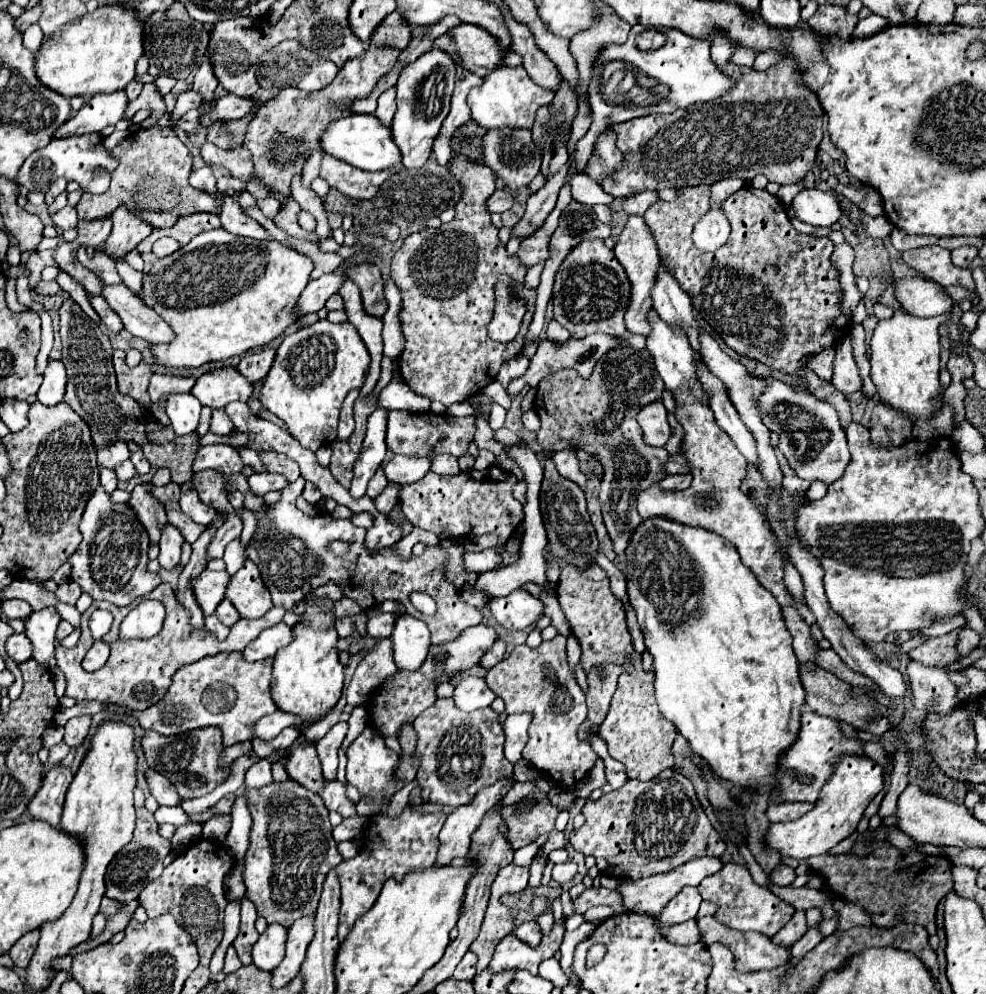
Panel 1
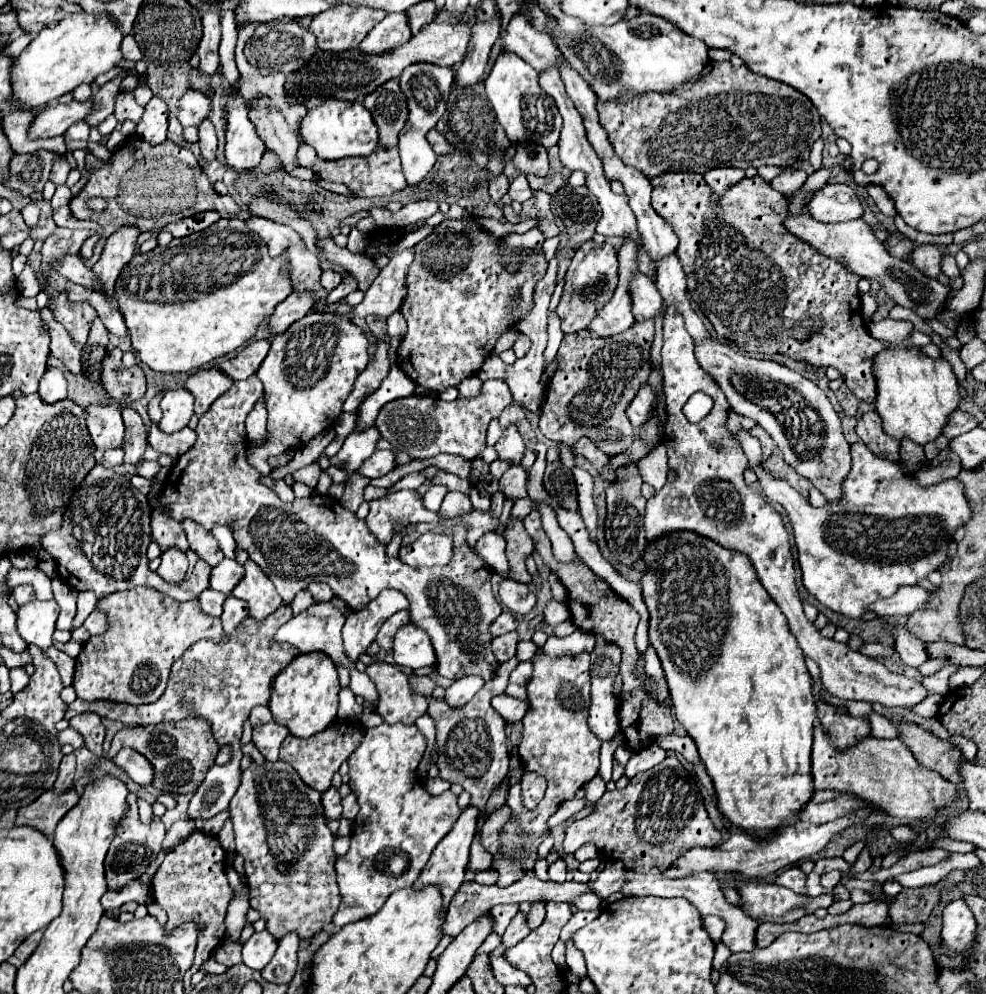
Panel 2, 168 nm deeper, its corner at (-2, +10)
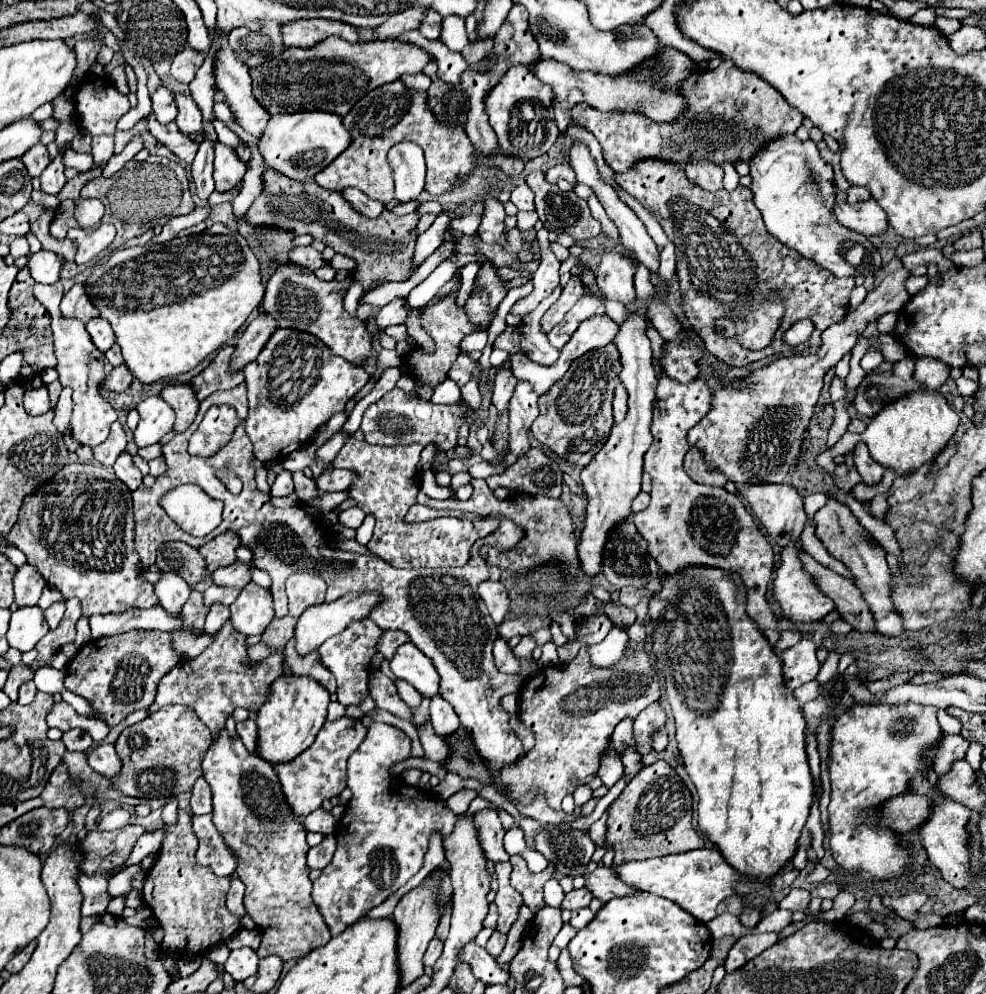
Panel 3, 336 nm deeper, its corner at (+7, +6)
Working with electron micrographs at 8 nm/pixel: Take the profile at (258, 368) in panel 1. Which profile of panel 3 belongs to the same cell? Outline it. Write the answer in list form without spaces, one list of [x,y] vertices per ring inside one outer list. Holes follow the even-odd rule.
[[[226,345],[218,351],[218,355],[212,359],[212,363],[190,381],[190,387],[196,391],[196,399],[204,401],[210,393],[220,389],[232,389],[244,381],[242,373],[228,373],[228,363],[234,347]]]

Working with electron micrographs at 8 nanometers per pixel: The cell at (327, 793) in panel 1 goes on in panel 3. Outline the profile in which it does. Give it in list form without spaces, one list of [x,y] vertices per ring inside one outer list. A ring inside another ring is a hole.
[[[316,809],[308,817],[304,817],[302,823],[304,823],[306,831],[314,831],[314,833],[322,833],[322,835],[336,833],[336,819],[330,813],[326,813],[324,809]]]

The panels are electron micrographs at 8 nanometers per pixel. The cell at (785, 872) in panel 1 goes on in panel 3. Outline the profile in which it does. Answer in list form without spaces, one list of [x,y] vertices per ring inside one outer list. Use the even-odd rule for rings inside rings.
[[[792,889],[782,901],[780,901],[780,909],[788,909],[788,911],[802,911],[808,913],[808,903],[810,903],[810,893],[806,889]]]

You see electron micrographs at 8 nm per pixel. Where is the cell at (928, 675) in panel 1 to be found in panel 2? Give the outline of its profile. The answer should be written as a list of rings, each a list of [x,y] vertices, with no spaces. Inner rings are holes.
[[[891,627],[891,631],[895,633],[895,649],[901,655],[901,661],[907,667],[919,669],[929,659],[929,655],[925,653],[923,641],[919,641],[917,637],[913,637],[905,627],[897,627],[897,629]]]

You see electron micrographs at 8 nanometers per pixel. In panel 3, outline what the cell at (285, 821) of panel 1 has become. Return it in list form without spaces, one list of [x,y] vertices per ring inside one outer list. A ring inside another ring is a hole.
[[[222,729],[202,759],[202,771],[204,771],[204,779],[212,789],[214,825],[224,835],[226,845],[234,849],[238,857],[236,875],[246,885],[244,905],[248,915],[258,923],[262,933],[258,957],[264,959],[268,955],[278,955],[282,961],[302,959],[310,951],[328,943],[332,935],[328,933],[328,927],[324,925],[324,919],[310,895],[312,881],[308,879],[310,871],[306,865],[306,853],[310,847],[306,843],[306,831],[302,823],[294,817],[288,803],[284,801],[284,793],[272,765],[260,759],[258,755],[248,753],[240,739],[232,739],[228,731]]]

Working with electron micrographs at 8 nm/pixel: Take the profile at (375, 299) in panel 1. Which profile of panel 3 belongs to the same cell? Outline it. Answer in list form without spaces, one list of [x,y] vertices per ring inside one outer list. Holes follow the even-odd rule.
[[[310,245],[308,247],[296,247],[296,249],[292,249],[288,253],[288,261],[294,263],[294,265],[302,265],[306,269],[312,269],[312,271],[328,265],[328,263],[322,261],[322,255],[314,247],[310,247]]]

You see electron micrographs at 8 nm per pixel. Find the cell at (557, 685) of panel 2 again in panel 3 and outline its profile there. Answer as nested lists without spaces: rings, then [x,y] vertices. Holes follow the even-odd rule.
[[[632,623],[628,629],[630,653],[616,665],[604,669],[590,663],[588,647],[584,645],[578,657],[560,667],[546,667],[534,679],[526,681],[520,693],[520,719],[536,735],[536,747],[518,763],[504,767],[502,781],[510,787],[510,797],[526,805],[536,789],[546,791],[548,805],[560,809],[566,793],[572,791],[570,777],[584,779],[598,773],[614,727],[622,719],[636,719],[650,703],[660,701],[660,679],[646,653],[646,627]]]

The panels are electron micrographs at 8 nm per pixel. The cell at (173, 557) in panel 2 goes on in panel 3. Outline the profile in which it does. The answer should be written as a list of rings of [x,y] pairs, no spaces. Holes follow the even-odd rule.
[[[162,573],[160,581],[154,585],[154,589],[156,589],[156,595],[158,595],[164,611],[172,617],[178,617],[182,613],[184,603],[190,597],[190,585],[176,573]]]

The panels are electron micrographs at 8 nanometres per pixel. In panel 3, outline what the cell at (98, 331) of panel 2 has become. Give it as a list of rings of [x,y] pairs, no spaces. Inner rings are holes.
[[[50,283],[50,285],[34,285],[34,297],[48,309],[50,317],[52,317],[52,337],[54,337],[54,353],[58,359],[56,371],[60,375],[60,385],[62,387],[70,387],[72,399],[74,399],[74,409],[72,409],[72,437],[80,443],[80,445],[100,445],[102,441],[106,441],[110,425],[116,421],[116,409],[100,395],[100,385],[106,377],[104,373],[104,353],[100,353],[88,331],[86,325],[82,321],[76,319],[64,319],[60,313],[60,299],[64,295],[62,283]]]

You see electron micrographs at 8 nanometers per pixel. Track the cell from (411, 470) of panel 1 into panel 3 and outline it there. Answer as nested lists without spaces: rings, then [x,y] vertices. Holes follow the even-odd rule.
[[[330,469],[324,471],[318,479],[316,479],[316,487],[320,493],[332,493],[332,491],[344,491],[350,481],[354,479],[352,471],[346,469]]]

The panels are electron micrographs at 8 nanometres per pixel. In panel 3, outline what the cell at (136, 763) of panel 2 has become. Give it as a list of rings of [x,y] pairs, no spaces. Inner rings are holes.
[[[104,743],[88,753],[88,765],[100,775],[114,777],[120,771],[120,757],[116,755],[114,745]]]

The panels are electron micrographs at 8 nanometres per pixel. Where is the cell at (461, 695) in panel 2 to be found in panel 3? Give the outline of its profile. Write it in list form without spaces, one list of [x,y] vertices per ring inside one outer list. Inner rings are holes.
[[[442,695],[432,697],[430,703],[430,715],[432,715],[432,727],[436,735],[448,737],[448,733],[454,733],[460,727],[460,721],[456,711],[448,701],[442,699]]]

